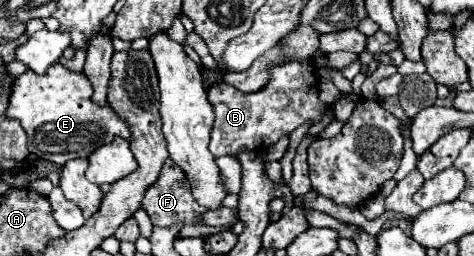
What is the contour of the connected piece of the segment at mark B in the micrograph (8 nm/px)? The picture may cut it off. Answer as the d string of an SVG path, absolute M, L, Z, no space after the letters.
M287 59L283 63L275 63L269 75L271 77L265 87L249 95L237 91L231 85L213 85L209 89L207 97L215 109L215 125L211 133L209 151L215 157L239 155L243 151L261 153L263 149L275 145L279 139L289 137L297 127L305 123L315 125L327 113L331 113L331 107L327 107L315 91L319 89L319 75L311 59Z

